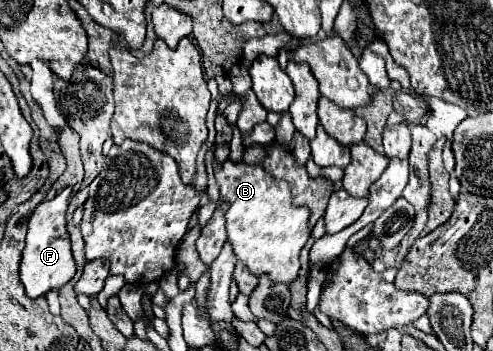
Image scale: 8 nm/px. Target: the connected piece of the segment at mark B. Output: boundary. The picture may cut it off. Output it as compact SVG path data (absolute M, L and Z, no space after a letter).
M213 159L213 175L221 191L223 205L227 203L225 219L227 219L227 235L229 243L233 245L233 253L237 261L243 261L253 275L269 273L273 283L289 283L299 273L299 253L307 239L311 237L311 229L307 225L309 221L309 209L293 205L289 183L283 179L275 179L271 173L263 169L263 165L247 165L247 163L233 163L231 159L219 163Z

